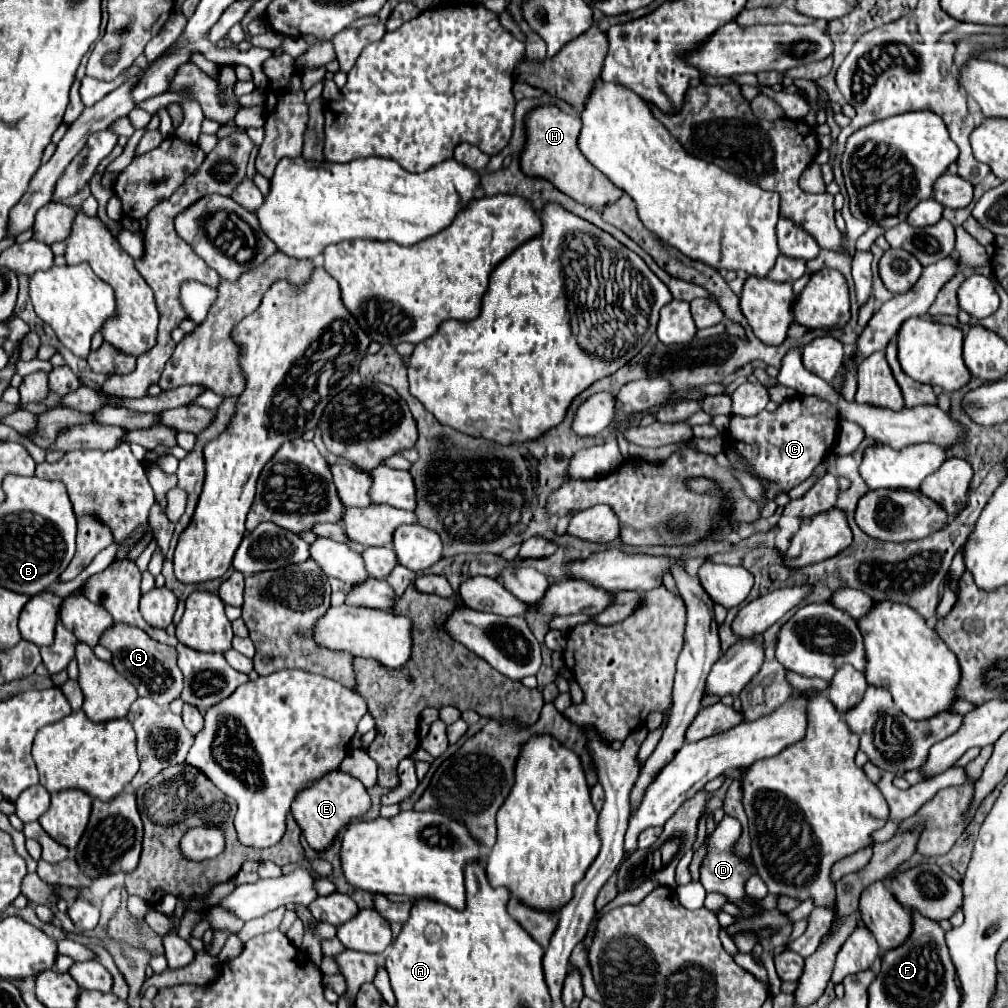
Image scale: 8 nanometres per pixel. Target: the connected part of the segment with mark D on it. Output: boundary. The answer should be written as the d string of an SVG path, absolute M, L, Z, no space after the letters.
M723 816L723 820L715 826L715 830L705 836L705 858L703 858L703 864L701 864L701 884L707 892L719 892L723 894L731 904L735 904L741 912L739 918L751 918L751 916L757 916L761 914L761 906L759 906L759 900L749 896L745 892L745 882L751 878L753 874L753 860L751 856L747 858L741 858L737 852L735 852L735 846L737 846L737 840L741 836L741 824L739 820L731 818L731 816Z

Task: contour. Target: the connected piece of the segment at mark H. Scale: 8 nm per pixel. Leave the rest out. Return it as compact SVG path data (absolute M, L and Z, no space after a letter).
M549 104L533 110L525 122L527 122L527 144L525 154L521 154L521 170L551 180L557 188L561 188L561 192L573 196L573 200L597 210L603 210L605 206L613 204L619 196L623 196L621 188L613 186L607 176L601 176L601 172L597 172L597 168L593 168L593 164L589 164L589 160L581 154L577 146L577 138L581 132L579 116L567 114L557 106Z

